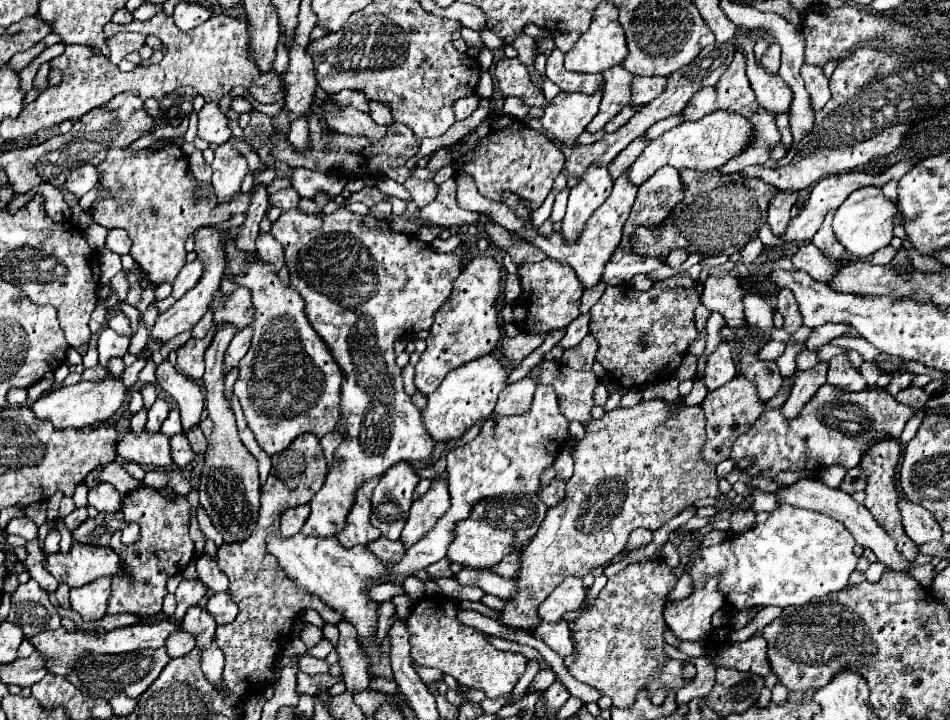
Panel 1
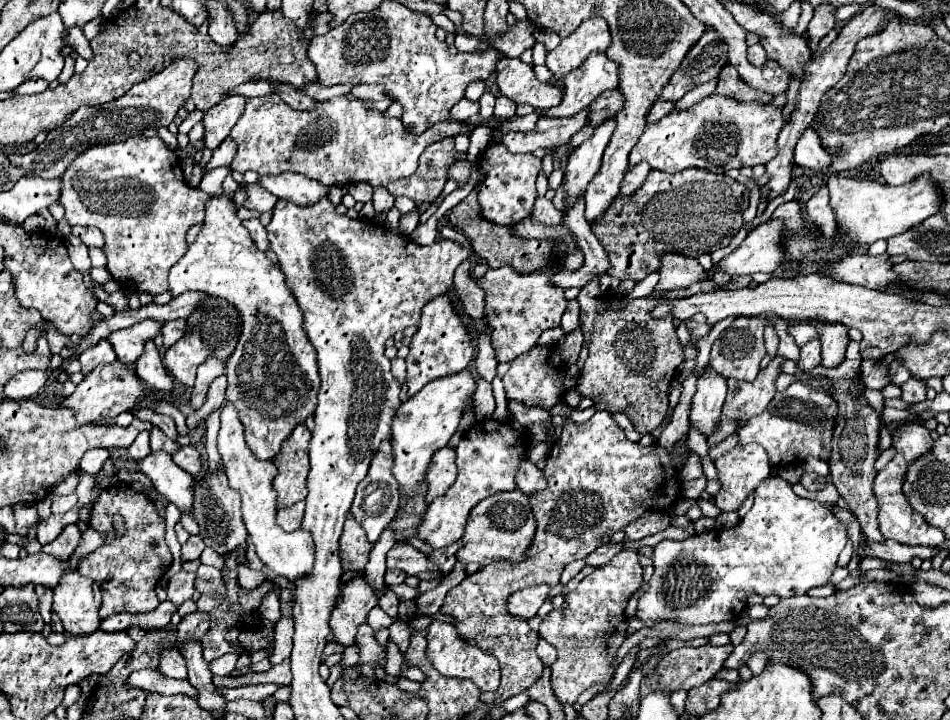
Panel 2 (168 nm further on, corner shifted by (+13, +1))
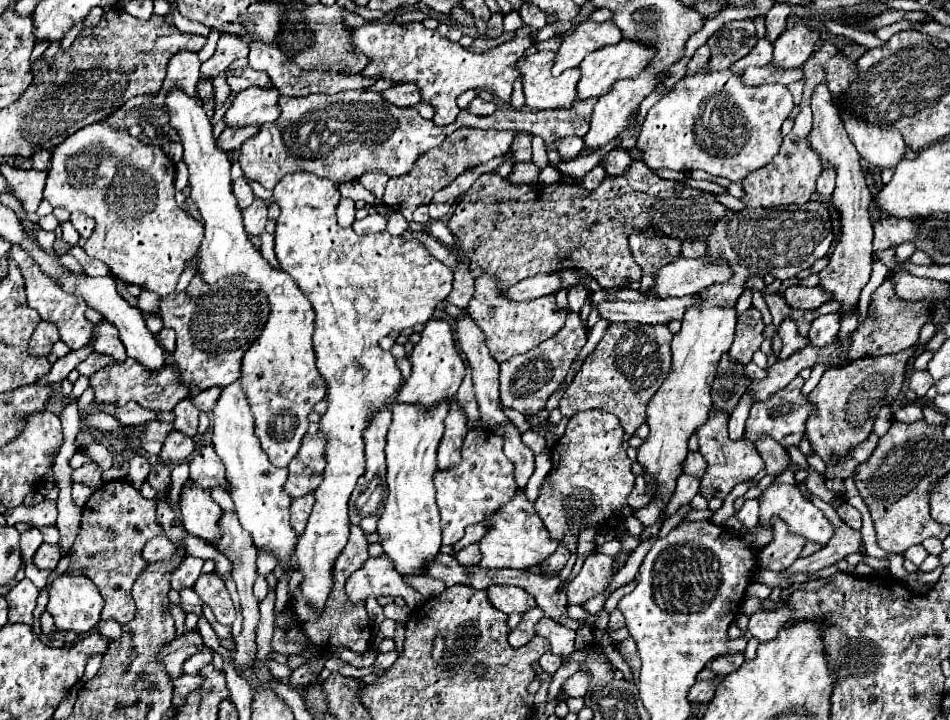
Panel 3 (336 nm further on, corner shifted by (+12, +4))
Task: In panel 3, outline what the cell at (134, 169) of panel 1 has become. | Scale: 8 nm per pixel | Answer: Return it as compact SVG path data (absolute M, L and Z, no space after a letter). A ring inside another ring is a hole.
M100 121L54 147L44 199L52 207L92 215L96 229L82 249L106 263L116 279L166 297L176 291L180 273L196 255L204 235L202 223L176 205L174 175L172 161L158 145L142 145L128 131Z

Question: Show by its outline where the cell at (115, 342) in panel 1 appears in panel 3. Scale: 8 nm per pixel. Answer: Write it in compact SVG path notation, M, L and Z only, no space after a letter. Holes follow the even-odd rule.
M92 353L92 355L88 355L76 369L78 369L80 375L90 377L90 375L94 375L96 371L100 371L102 367L110 365L110 363L114 363L114 359L110 359L110 355L98 355L98 353Z

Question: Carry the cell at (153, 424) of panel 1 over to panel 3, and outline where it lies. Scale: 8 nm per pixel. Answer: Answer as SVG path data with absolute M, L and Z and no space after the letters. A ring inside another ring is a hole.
M134 455L130 461L128 461L128 477L126 477L126 481L132 485L132 487L136 487L136 489L140 489L142 487L142 483L146 481L146 475L148 475L148 471L150 471L150 463L148 463L148 459L144 457L144 455Z

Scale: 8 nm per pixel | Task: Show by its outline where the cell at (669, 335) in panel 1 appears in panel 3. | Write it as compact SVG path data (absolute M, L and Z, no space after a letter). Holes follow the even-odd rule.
M612 323L608 325L602 341L596 345L594 353L584 361L582 369L574 377L574 383L566 389L562 395L558 409L564 417L572 417L578 411L588 411L588 409L600 409L614 413L624 431L628 435L634 435L634 431L646 421L646 405L650 397L658 391L658 387L666 379L666 371L670 371L670 339L672 333L668 325L642 325L638 327L636 323Z

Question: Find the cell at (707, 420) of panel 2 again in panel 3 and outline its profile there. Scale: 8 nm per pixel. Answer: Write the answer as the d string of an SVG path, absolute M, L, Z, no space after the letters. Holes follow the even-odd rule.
M712 407L708 423L702 425L702 429L698 429L696 433L700 439L700 453L706 459L706 473L700 479L700 495L704 499L712 499L712 497L724 499L732 491L734 485L752 479L756 473L764 469L764 461L752 441L748 439L740 439L736 443L730 441L728 421L726 421L726 415L722 415L722 411L714 411Z

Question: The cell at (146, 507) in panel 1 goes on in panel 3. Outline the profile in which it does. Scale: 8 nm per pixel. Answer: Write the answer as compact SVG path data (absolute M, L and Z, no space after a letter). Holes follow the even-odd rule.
M108 481L86 501L82 509L80 533L72 545L72 569L86 571L96 587L100 589L106 605L102 609L102 619L116 619L118 623L128 623L134 619L134 599L132 599L132 583L140 575L146 561L140 557L144 543L156 535L162 535L162 527L158 527L154 519L156 501L148 501L134 489L128 481ZM108 531L116 531L118 537L106 537Z

